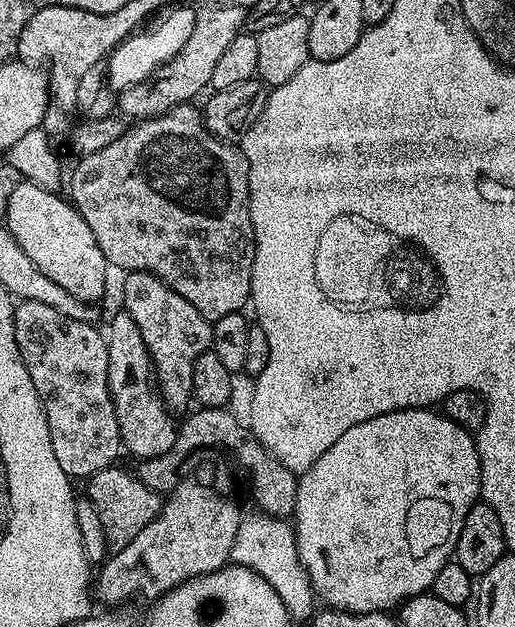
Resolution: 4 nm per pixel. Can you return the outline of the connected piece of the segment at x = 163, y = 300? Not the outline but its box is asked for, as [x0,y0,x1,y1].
[123,270,213,412]

